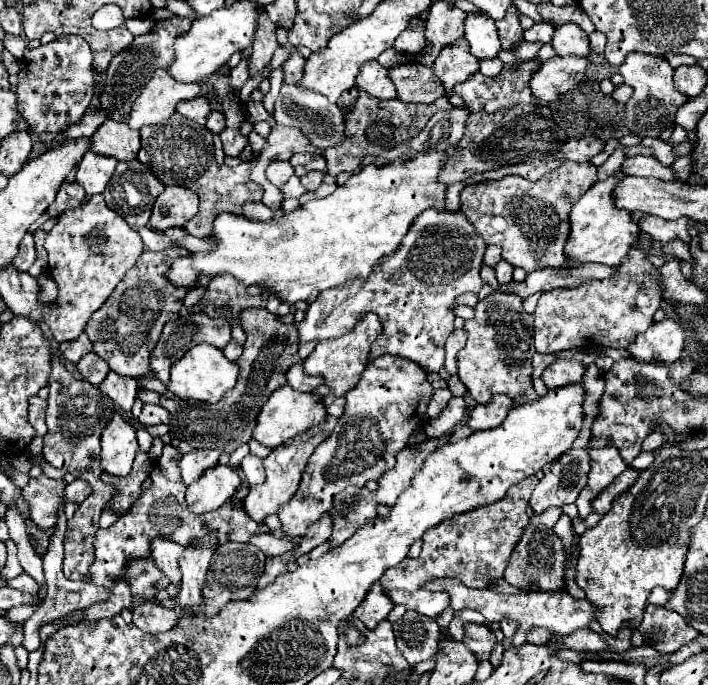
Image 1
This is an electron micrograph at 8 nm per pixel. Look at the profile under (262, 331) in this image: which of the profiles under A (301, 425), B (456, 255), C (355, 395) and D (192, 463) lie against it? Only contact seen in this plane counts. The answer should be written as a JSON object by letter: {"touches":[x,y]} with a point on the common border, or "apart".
{"A":{"touches":[261,408]},"B":{"touches":[298,333]},"C":"apart","D":{"touches":[203,448]}}

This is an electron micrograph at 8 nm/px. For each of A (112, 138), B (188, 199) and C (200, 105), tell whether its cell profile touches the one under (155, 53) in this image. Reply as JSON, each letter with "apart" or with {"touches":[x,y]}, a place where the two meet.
{"A":{"touches":[118,121]},"B":"apart","C":"apart"}

